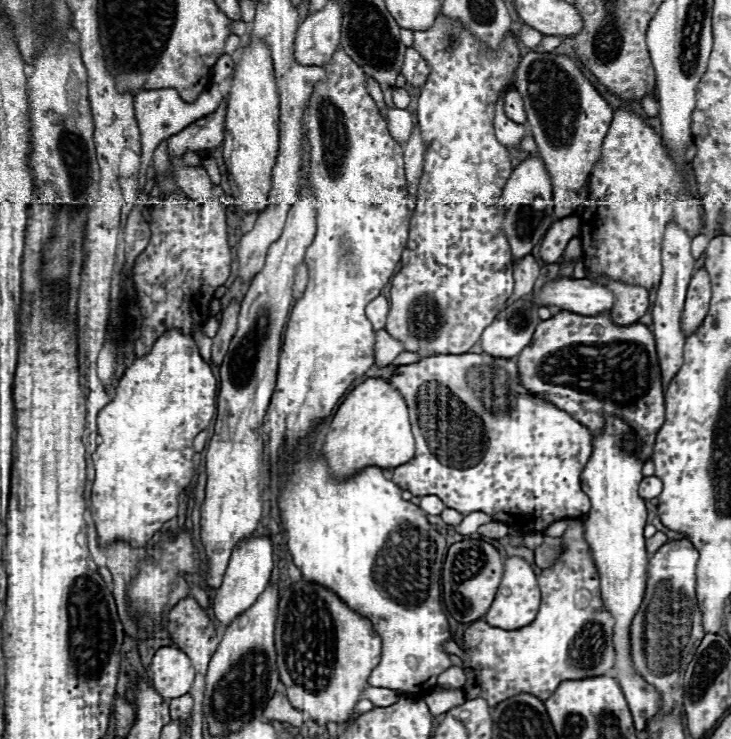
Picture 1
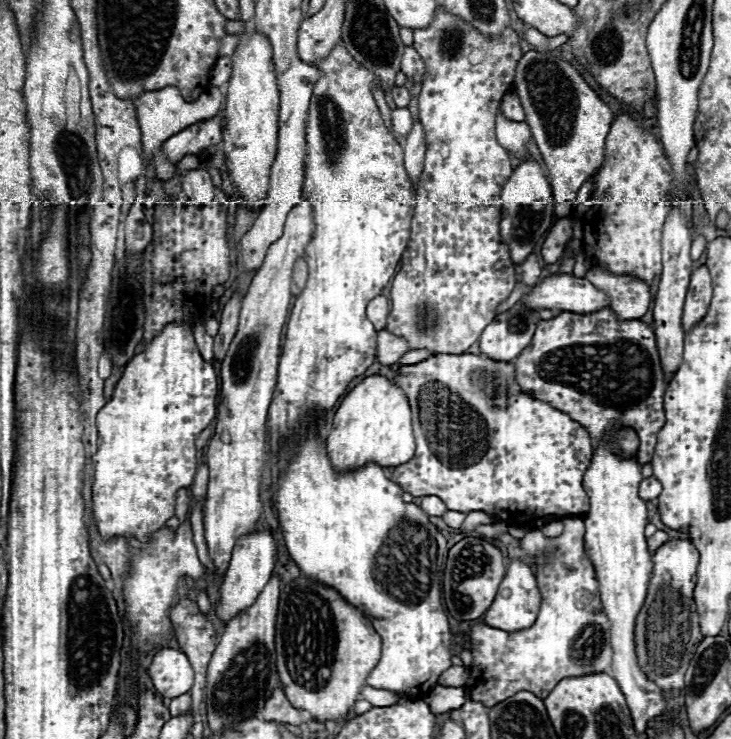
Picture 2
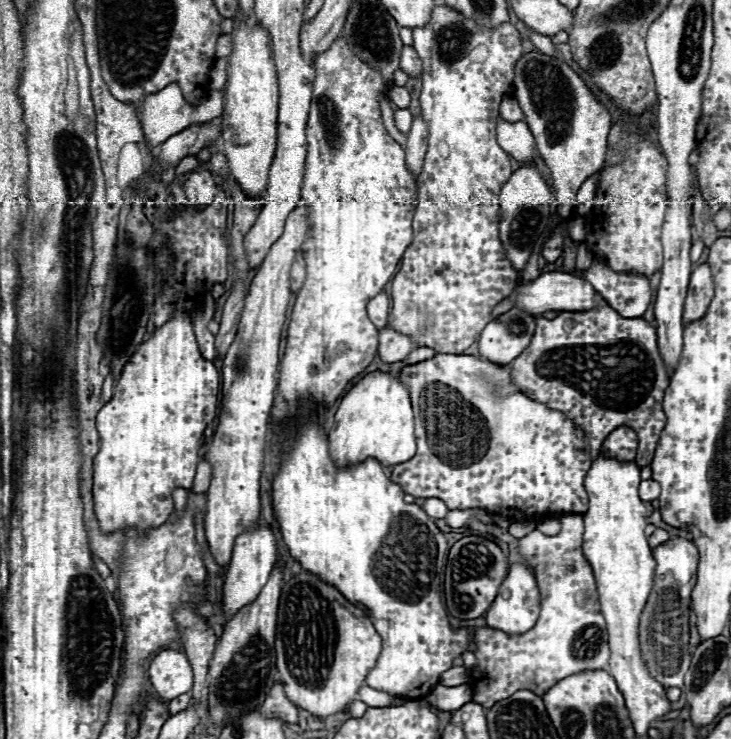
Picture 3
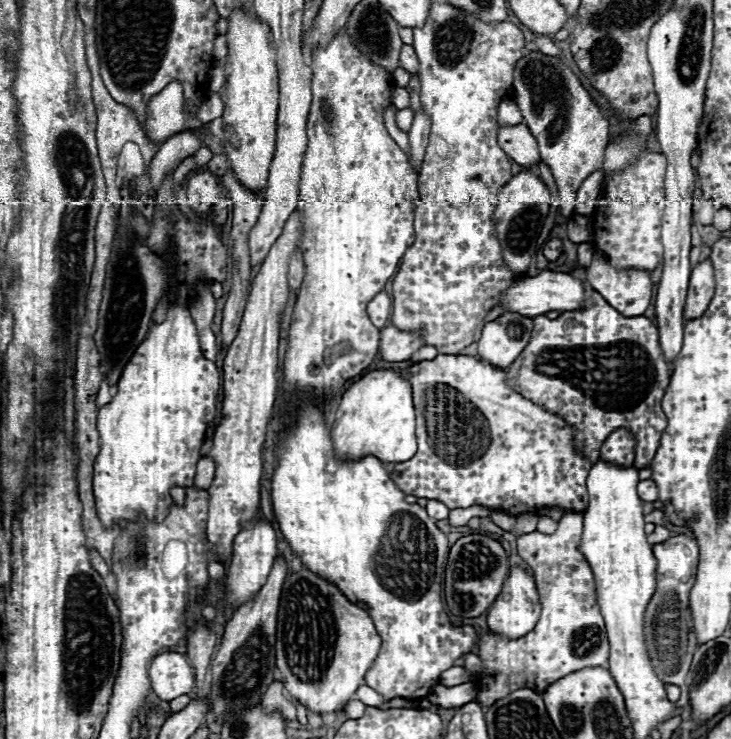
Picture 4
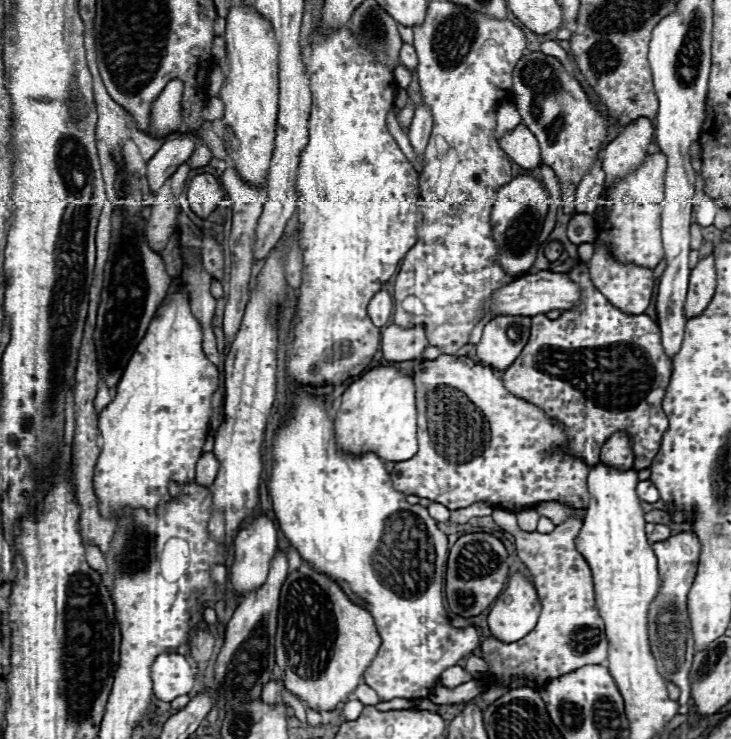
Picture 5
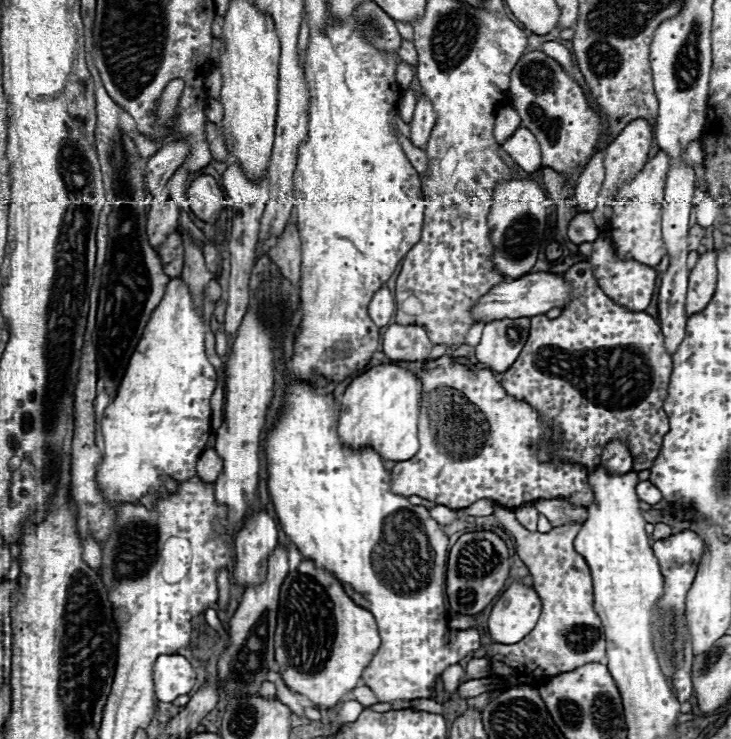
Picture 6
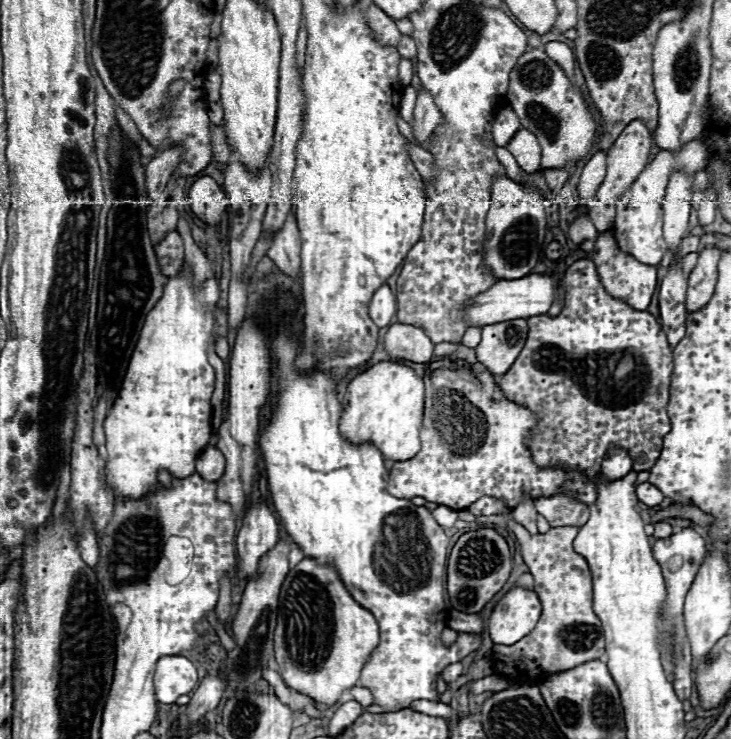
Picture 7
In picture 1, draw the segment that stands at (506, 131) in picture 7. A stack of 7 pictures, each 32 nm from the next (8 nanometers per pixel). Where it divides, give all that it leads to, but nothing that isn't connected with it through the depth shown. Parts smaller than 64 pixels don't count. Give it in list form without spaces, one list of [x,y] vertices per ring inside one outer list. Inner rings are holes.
[[[516,90],[506,92],[506,96],[504,96],[504,112],[516,124],[526,122],[526,112],[524,112],[524,106],[522,106],[522,98],[520,98],[520,94]]]

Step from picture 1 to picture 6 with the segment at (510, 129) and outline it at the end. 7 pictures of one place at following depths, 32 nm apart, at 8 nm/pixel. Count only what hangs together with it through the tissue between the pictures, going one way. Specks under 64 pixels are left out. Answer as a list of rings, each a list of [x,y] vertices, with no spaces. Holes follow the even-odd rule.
[[[520,128],[502,144],[502,148],[522,170],[536,172],[540,168],[540,146],[532,132],[524,132],[524,128]]]

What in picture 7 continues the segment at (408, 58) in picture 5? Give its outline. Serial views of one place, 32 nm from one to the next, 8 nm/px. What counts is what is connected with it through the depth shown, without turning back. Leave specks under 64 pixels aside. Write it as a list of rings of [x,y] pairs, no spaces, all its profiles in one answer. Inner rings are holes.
[[[402,34],[400,42],[398,42],[398,52],[400,52],[402,58],[414,60],[414,58],[416,58],[416,44],[414,44],[414,40],[412,40],[410,36],[404,36],[404,34]]]

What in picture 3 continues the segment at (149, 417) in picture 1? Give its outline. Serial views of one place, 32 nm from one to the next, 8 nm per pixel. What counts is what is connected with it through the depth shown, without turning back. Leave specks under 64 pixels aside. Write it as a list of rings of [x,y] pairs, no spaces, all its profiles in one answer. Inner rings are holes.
[[[174,312],[172,318],[162,324],[160,328],[156,328],[152,332],[152,336],[140,344],[140,348],[136,350],[136,354],[130,358],[130,362],[124,366],[120,380],[116,382],[116,394],[112,396],[110,402],[106,402],[102,406],[102,410],[98,412],[96,418],[96,426],[100,432],[100,452],[94,456],[94,510],[96,510],[96,518],[100,522],[102,532],[114,532],[114,530],[126,530],[126,526],[136,526],[138,530],[146,530],[146,526],[160,526],[162,522],[166,522],[166,518],[172,514],[174,510],[174,502],[172,502],[172,490],[174,488],[182,488],[182,486],[192,486],[194,474],[196,474],[196,464],[198,464],[198,448],[200,448],[200,438],[208,426],[210,420],[216,418],[216,404],[218,404],[218,388],[220,388],[220,376],[218,370],[214,366],[214,362],[204,360],[204,356],[198,350],[198,342],[196,342],[196,334],[194,334],[194,326],[192,320],[188,318],[186,312]]]

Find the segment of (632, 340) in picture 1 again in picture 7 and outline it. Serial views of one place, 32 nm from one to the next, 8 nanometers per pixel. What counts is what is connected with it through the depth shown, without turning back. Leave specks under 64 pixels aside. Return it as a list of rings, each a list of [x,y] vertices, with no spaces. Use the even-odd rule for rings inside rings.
[[[590,256],[576,260],[562,276],[566,290],[564,308],[558,316],[534,316],[528,320],[528,340],[512,368],[496,382],[510,402],[528,408],[536,418],[536,432],[526,444],[532,460],[540,468],[578,470],[588,480],[596,478],[610,448],[628,450],[636,462],[636,472],[650,470],[660,456],[662,438],[670,432],[666,404],[670,398],[670,378],[674,372],[668,338],[650,312],[640,312],[610,296],[598,276]]]

